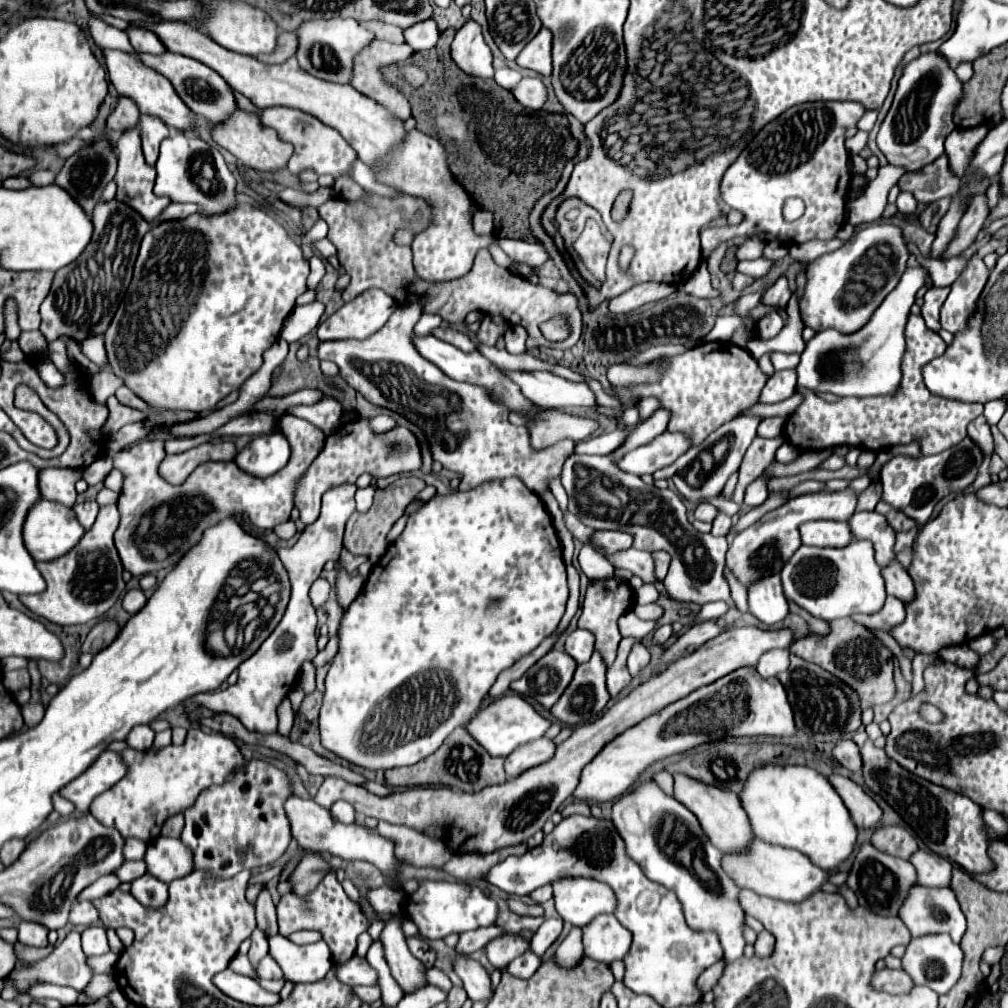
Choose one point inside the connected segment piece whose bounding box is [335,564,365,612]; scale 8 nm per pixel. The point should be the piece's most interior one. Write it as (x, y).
(348, 587)

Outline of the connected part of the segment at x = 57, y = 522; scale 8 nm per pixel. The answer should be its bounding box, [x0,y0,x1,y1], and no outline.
[23,498,85,562]

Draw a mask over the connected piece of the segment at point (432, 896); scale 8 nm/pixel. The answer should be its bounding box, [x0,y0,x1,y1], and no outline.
[407,880,497,940]

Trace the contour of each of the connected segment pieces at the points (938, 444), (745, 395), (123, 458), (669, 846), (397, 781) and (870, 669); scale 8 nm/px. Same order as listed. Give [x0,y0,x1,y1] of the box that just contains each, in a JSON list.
[[784,314,983,454],[615,342,769,446],[113,414,325,576],[611,782,745,964],[385,726,505,792],[789,618,895,706]]

